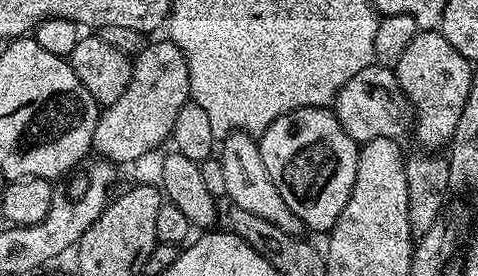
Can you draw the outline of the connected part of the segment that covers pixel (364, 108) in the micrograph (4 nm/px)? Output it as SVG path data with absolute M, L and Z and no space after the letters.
M372 66L361 70L361 74L353 74L345 86L336 94L333 101L333 111L339 124L362 146L373 138L402 137L402 132L412 127L413 113L407 95L401 90L394 71L387 66Z

